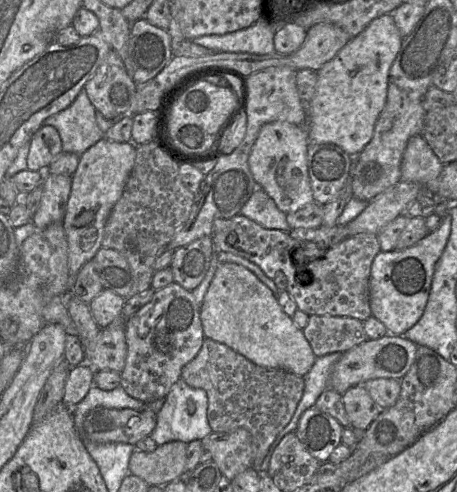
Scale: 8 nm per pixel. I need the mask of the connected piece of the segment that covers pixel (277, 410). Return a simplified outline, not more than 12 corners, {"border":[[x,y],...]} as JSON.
{"border":[[205,338],[181,379],[213,433],[246,429],[260,466],[301,400],[302,376]]}

